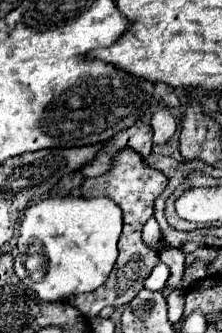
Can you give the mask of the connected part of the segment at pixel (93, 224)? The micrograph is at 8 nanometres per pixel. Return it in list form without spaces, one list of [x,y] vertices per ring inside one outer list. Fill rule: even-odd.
[[[48,197],[30,205],[20,221],[18,245],[16,245],[16,275],[44,301],[68,299],[78,293],[90,293],[98,289],[110,275],[118,257],[118,237],[122,231],[122,209],[108,197]]]

